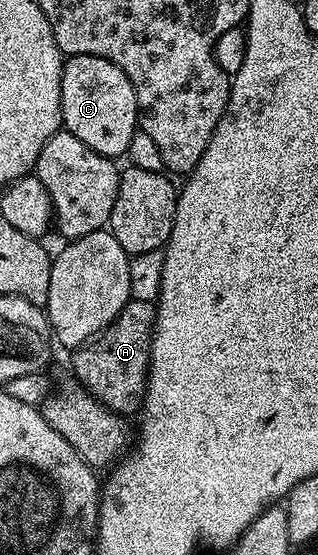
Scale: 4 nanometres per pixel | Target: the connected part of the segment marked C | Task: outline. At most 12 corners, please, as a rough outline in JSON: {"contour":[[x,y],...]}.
{"contour":[[96,55],[62,62],[65,132],[111,159],[139,132],[136,91]]}

